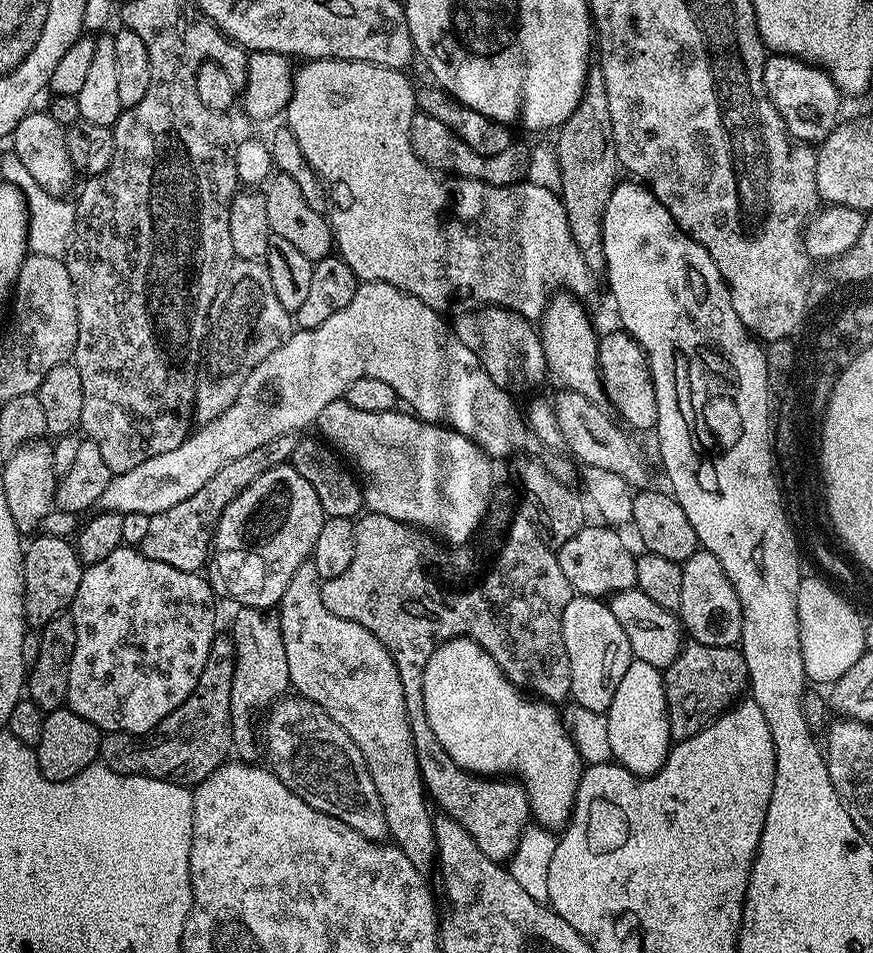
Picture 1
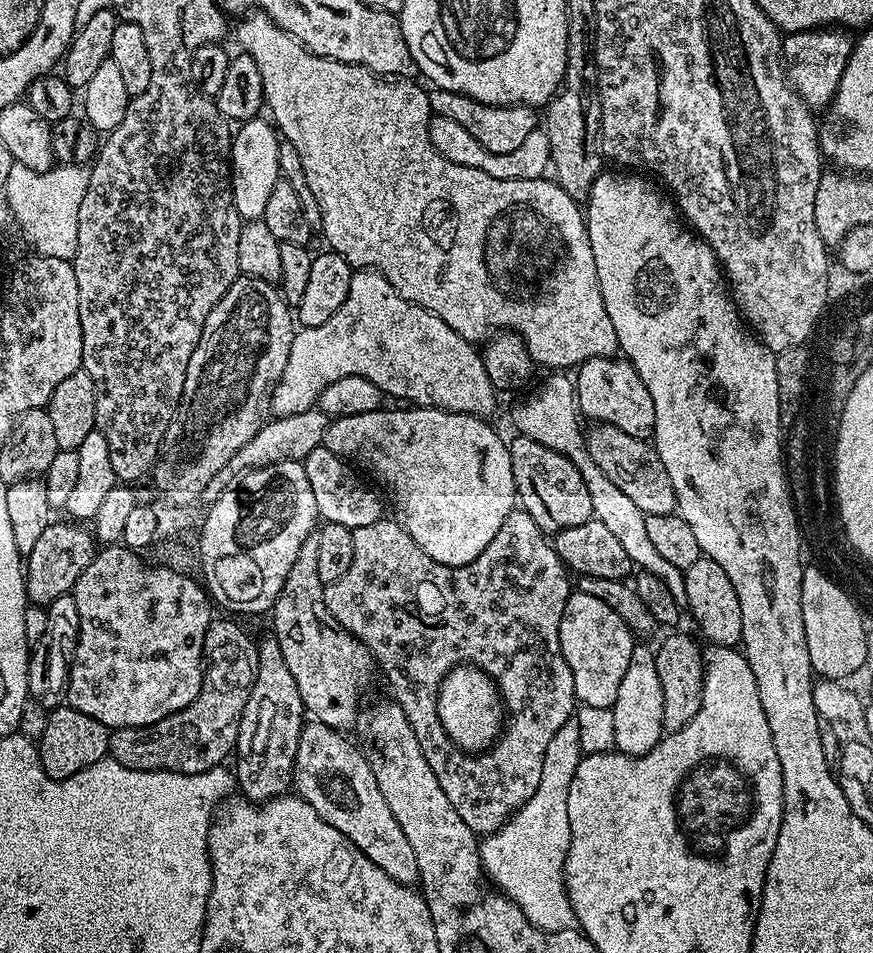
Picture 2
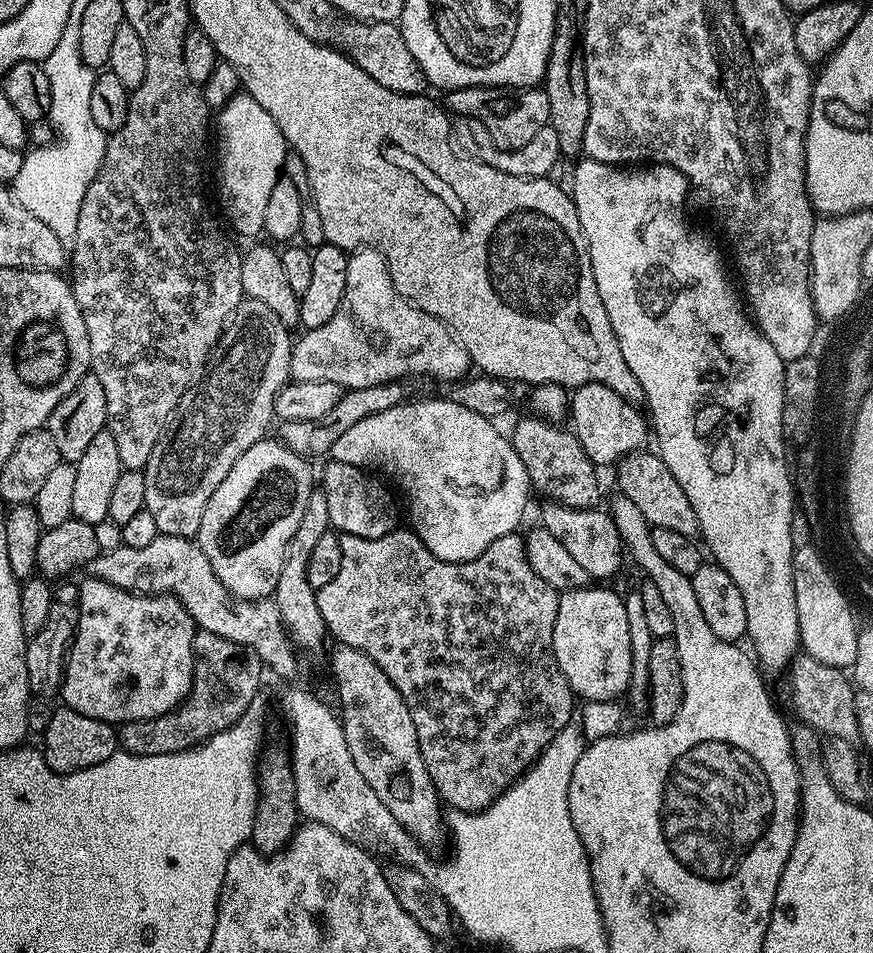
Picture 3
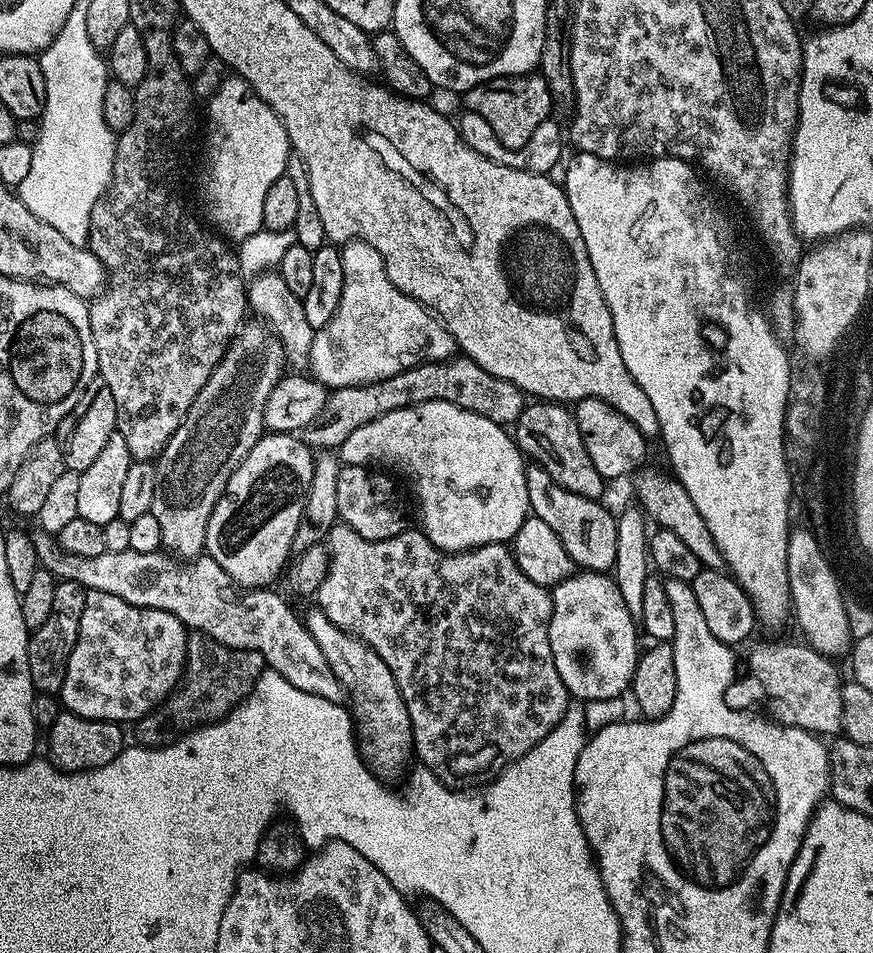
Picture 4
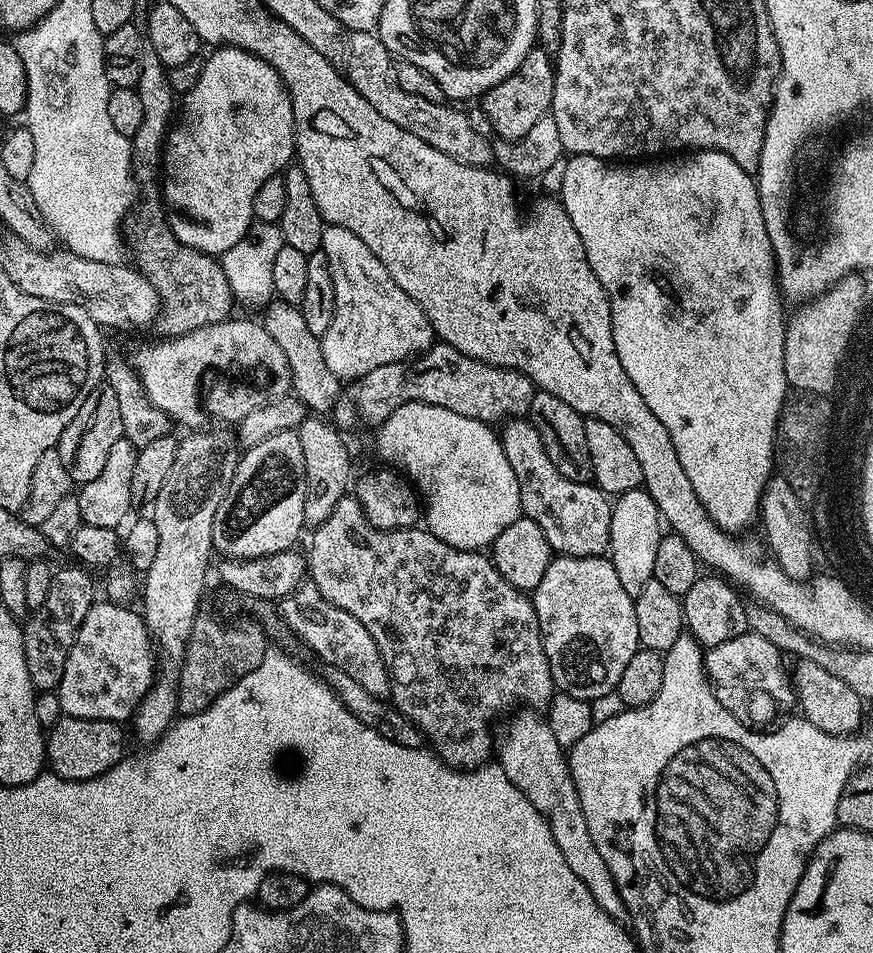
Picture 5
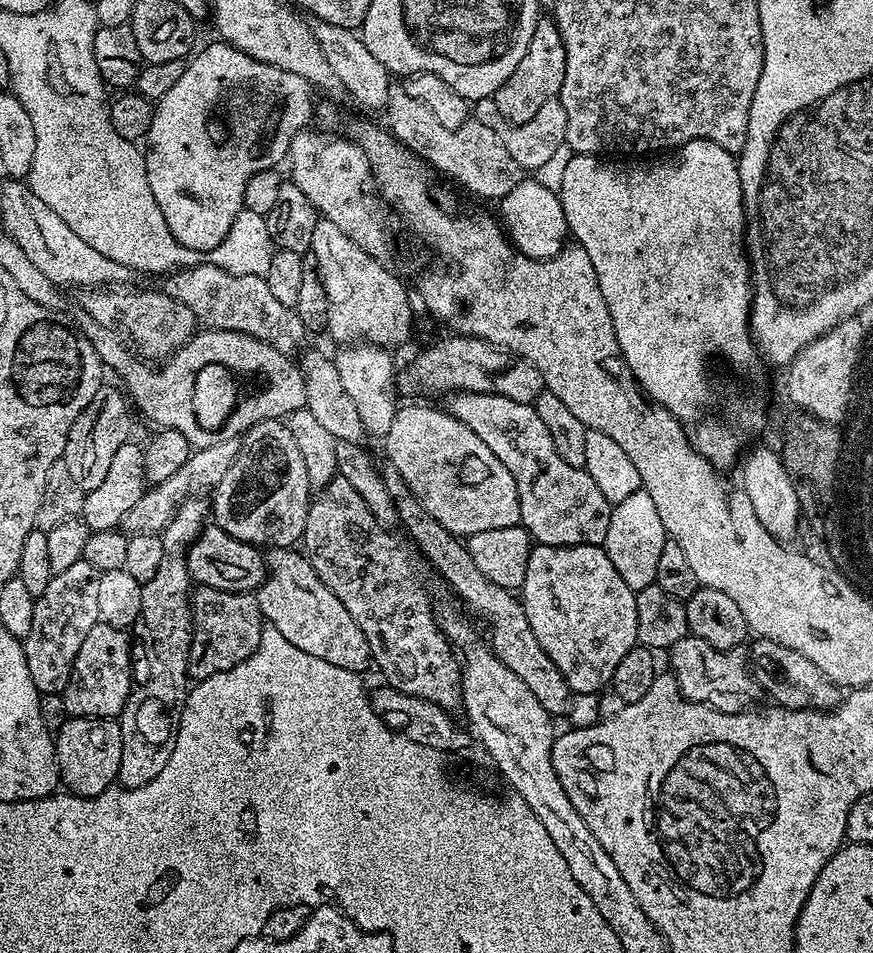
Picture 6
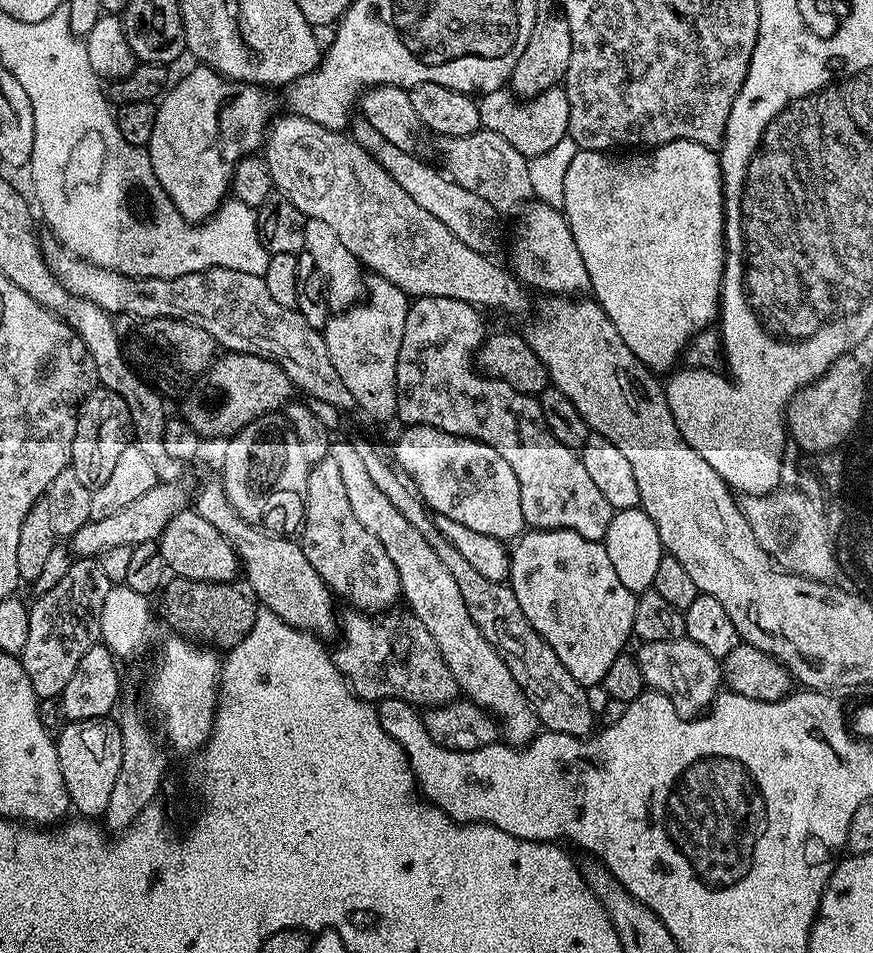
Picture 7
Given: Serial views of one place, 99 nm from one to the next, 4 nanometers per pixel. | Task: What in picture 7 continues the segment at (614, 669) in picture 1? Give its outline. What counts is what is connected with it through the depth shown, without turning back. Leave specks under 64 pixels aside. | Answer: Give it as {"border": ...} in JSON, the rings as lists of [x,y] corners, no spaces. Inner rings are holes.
{"border":[[[549,528],[547,530],[528,530],[511,545],[510,586],[522,606],[522,614],[534,626],[534,630],[558,654],[562,666],[579,684],[591,686],[603,684],[606,670],[610,670],[614,658],[618,658],[627,648],[628,639],[633,639],[634,610],[637,593],[622,586],[614,562],[610,562],[607,547],[601,541],[582,538],[570,530]]]}

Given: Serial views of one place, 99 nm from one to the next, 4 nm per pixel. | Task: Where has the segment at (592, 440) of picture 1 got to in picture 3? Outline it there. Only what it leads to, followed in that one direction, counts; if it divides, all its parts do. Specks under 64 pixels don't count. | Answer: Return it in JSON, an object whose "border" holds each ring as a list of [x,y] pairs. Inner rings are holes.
{"border":[[[648,451],[632,452],[619,461],[620,473],[616,476],[616,484],[620,488],[617,489],[623,496],[630,498],[630,502],[634,502],[638,510],[642,510],[642,518],[646,518],[646,522],[653,528],[674,530],[678,534],[686,534],[693,538],[699,537],[698,516],[683,493],[682,486],[667,468],[663,458],[655,451]]]}

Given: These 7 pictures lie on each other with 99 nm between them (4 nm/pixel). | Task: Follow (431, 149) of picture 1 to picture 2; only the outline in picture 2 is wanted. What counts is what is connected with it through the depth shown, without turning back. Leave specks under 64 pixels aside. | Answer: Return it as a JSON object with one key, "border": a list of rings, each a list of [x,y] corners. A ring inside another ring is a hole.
{"border":[[[433,116],[428,123],[428,133],[434,150],[438,150],[438,154],[442,154],[442,158],[446,158],[450,162],[458,162],[458,166],[470,166],[474,170],[483,170],[485,174],[490,174],[490,178],[539,180],[547,173],[544,171],[549,171],[552,163],[550,138],[540,126],[537,126],[519,144],[518,150],[510,150],[510,154],[490,154],[490,150],[486,150],[486,146],[482,146],[482,142],[478,142],[461,124],[453,122],[450,118]]]}

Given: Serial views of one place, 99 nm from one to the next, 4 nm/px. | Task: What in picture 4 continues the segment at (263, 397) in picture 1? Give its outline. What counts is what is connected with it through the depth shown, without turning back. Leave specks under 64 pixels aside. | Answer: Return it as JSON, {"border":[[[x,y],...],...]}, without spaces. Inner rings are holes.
{"border":[[[349,240],[347,244],[340,248],[340,253],[342,254],[342,298],[338,302],[338,310],[334,310],[334,318],[330,318],[330,322],[326,322],[326,326],[315,329],[312,337],[312,363],[310,370],[315,379],[319,380],[325,388],[331,390],[333,388],[345,388],[346,386],[378,382],[398,374],[404,368],[412,368],[416,364],[425,363],[425,361],[447,360],[457,351],[456,340],[445,332],[444,326],[439,319],[429,312],[420,301],[402,294],[402,290],[398,290],[398,286],[394,286],[394,282],[390,282],[390,278],[386,274],[386,266],[384,265],[382,254],[378,254],[378,250],[374,250],[374,246],[370,246],[361,240]]]}

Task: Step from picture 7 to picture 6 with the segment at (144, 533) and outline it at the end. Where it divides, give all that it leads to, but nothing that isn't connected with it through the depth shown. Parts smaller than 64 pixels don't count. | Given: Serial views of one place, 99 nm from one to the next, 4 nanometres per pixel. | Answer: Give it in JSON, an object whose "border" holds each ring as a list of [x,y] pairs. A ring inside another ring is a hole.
{"border":[[[235,436],[226,438],[226,442],[217,442],[214,446],[195,449],[171,478],[166,478],[166,482],[153,485],[144,491],[142,498],[138,498],[138,503],[130,509],[130,514],[126,514],[123,531],[128,534],[163,533],[166,525],[174,518],[176,508],[189,494],[208,494],[220,485],[226,470],[230,470],[230,466],[238,458],[241,443],[241,437]]]}

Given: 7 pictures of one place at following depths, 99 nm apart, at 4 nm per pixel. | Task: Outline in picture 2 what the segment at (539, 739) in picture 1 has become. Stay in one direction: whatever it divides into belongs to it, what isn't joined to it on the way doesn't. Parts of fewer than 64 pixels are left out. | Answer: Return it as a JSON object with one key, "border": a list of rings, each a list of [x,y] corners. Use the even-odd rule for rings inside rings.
{"border":[[[475,666],[451,668],[440,684],[438,718],[446,734],[465,752],[483,752],[496,743],[502,731],[502,701],[496,683]]]}

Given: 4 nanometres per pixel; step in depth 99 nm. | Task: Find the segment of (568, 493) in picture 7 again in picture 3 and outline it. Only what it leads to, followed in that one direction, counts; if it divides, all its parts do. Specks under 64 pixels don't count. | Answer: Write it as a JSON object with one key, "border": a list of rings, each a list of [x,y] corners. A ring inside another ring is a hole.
{"border":[[[551,502],[543,506],[544,513],[541,514],[539,523],[544,529],[566,546],[567,553],[586,570],[590,577],[600,582],[608,582],[608,579],[619,570],[620,563],[626,560],[626,549],[620,540],[618,526],[614,526],[611,515],[607,511],[600,512],[599,507],[571,508]]]}

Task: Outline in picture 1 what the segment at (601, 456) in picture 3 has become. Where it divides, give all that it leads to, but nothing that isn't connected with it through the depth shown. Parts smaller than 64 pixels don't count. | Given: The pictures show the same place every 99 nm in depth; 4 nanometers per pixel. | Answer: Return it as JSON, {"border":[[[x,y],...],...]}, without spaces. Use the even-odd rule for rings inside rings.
{"border":[[[615,331],[608,332],[605,336],[603,333],[599,337],[600,380],[604,383],[607,403],[610,402],[616,407],[615,415],[629,429],[637,428],[640,432],[651,433],[658,422],[658,402],[654,390],[654,378],[648,365],[648,356],[641,350],[640,343],[629,332]]]}

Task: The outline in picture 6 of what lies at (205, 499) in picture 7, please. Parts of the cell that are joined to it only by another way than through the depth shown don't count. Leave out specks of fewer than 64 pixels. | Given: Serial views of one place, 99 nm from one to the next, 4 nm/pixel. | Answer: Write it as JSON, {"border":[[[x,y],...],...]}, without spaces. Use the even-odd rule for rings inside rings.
{"border":[[[272,548],[266,559],[268,577],[254,593],[265,621],[298,646],[298,650],[306,650],[306,654],[314,654],[314,658],[322,658],[322,662],[342,666],[342,670],[363,673],[363,668],[373,663],[366,634],[362,634],[358,622],[350,618],[350,610],[334,598],[334,590],[318,578],[307,555],[292,548]]]}

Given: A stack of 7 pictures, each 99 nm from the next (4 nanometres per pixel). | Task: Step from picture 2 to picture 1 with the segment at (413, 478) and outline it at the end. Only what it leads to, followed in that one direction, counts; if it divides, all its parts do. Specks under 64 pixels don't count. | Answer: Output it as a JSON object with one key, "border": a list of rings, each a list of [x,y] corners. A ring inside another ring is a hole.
{"border":[[[341,398],[322,410],[315,427],[320,428],[319,435],[358,473],[364,490],[364,508],[368,512],[386,514],[386,518],[410,524],[439,538],[445,545],[467,545],[479,533],[492,502],[493,461],[474,441],[452,428],[429,424],[415,414],[400,411],[366,414],[366,410],[354,410],[354,406]]]}

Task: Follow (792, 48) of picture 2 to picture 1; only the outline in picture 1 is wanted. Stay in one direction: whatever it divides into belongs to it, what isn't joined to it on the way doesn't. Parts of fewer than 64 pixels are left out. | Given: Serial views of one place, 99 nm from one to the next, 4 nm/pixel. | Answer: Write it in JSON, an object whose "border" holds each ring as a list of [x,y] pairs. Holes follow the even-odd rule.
{"border":[[[772,54],[764,61],[764,85],[770,102],[780,111],[793,141],[819,146],[841,123],[842,93],[828,73],[815,64],[799,60],[797,56]]]}

